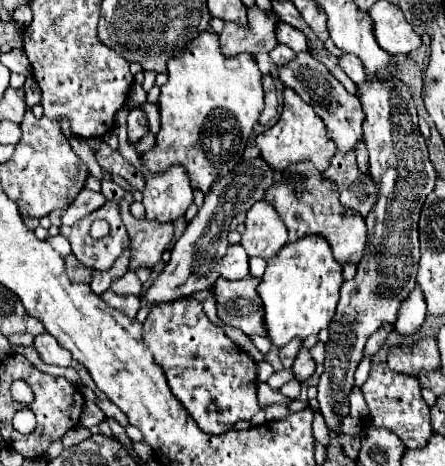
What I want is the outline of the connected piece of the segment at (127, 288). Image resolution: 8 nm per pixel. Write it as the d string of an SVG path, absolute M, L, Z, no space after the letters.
M127 270L127 274L123 278L119 278L117 282L113 282L111 290L119 292L119 294L135 294L135 296L143 294L141 282L139 282L139 278L137 278L137 274L133 270Z

